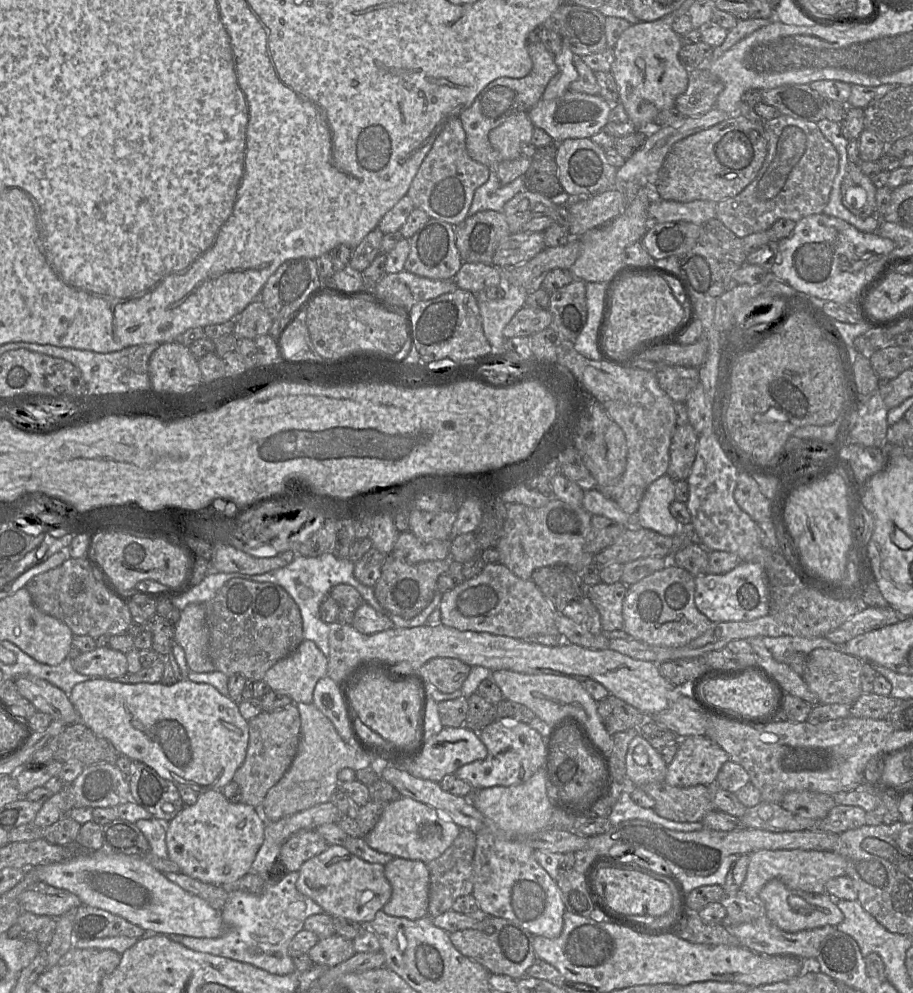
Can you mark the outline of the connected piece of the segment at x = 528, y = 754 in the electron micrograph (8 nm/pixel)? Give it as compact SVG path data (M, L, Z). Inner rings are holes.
M496 719L478 732L478 736L487 748L487 757L468 763L454 773L457 778L467 781L474 790L517 785L528 780L542 767L545 771L546 740L528 724Z

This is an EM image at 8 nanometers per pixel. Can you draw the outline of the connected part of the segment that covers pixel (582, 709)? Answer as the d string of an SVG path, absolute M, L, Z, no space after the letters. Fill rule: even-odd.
M510 670L492 671L491 678L502 691L504 699L532 710L536 717L551 726L550 731L568 720L576 721L602 752L611 755L614 747L613 736L608 733L598 714L598 702L578 680L566 676L530 675Z

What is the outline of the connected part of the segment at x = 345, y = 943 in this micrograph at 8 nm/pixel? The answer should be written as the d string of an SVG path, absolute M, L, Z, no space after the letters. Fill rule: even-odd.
M340 935L320 939L307 955L315 965L335 967L347 961L356 954L353 940L349 940Z

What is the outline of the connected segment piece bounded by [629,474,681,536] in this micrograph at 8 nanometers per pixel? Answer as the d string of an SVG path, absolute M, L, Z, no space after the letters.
M665 474L648 486L642 500L640 501L636 514L629 515L634 516L634 518L632 518L632 525L638 525L642 528L653 530L661 535L673 536L681 525L672 516L669 510L670 504L674 500L674 481L668 474Z

